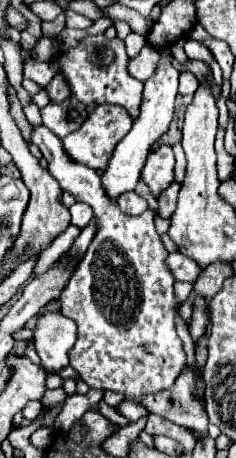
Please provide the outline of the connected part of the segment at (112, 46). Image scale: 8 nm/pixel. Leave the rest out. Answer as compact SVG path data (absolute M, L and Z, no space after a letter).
M95 35L87 37L79 43L79 47L69 49L61 53L59 57L59 71L65 75L71 93L85 105L89 103L113 103L121 105L127 109L131 119L139 117L139 105L141 105L141 91L143 91L143 81L137 81L129 77L125 65L127 65L127 53L123 49L121 39L107 39L105 35Z

